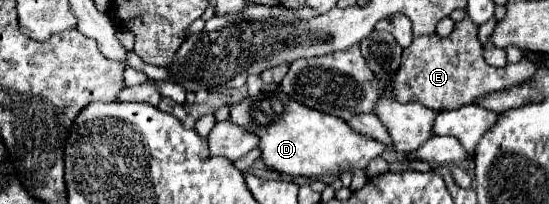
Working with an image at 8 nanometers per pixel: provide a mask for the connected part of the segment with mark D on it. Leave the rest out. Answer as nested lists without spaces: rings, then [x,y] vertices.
[[[283,89],[267,93],[261,91],[259,95],[247,97],[241,103],[233,105],[231,121],[237,121],[237,125],[245,129],[249,127],[249,131],[261,137],[259,147],[263,151],[263,161],[267,167],[295,177],[329,177],[349,171],[355,183],[361,185],[361,181],[367,183],[369,179],[369,163],[385,151],[385,145],[375,139],[363,137],[361,133],[355,133],[343,119],[297,103]]]

